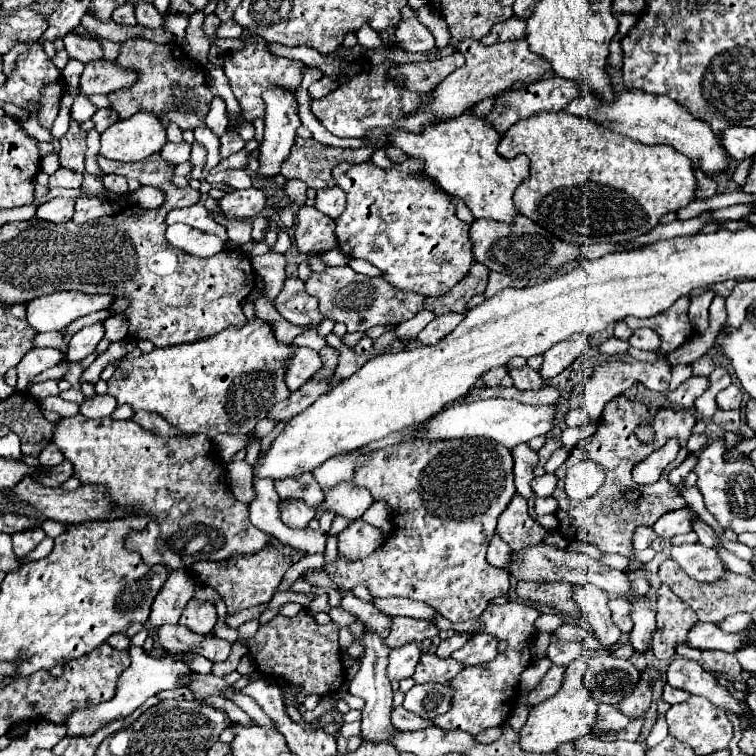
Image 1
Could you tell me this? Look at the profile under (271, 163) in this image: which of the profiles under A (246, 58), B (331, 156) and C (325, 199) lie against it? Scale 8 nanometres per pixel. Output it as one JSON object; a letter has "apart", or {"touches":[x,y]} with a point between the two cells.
{"A":{"touches":[269,87]},"B":{"touches":[284,158]},"C":"apart"}

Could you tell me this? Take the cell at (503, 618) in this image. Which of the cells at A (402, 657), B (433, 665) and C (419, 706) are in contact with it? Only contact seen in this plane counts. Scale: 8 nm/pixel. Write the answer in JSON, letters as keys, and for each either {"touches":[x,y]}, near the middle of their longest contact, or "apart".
{"A":"apart","B":{"touches":[456,675]},"C":{"touches":[451,703]}}

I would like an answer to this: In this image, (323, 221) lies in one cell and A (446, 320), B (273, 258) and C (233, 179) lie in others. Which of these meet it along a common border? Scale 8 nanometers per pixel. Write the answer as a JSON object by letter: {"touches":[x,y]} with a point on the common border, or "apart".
{"A":"apart","B":"apart","C":"apart"}

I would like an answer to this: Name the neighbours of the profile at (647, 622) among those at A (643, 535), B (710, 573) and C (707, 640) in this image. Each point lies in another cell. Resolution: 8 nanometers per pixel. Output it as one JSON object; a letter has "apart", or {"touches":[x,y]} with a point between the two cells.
{"A":"apart","B":"apart","C":"apart"}

